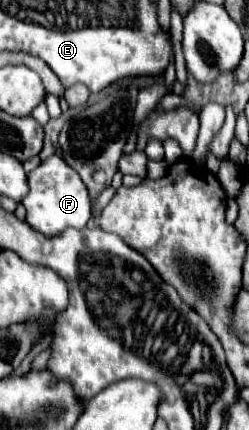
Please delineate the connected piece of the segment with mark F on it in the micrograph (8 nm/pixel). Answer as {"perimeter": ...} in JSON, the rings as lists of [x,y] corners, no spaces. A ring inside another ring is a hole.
{"perimeter":[[[51,156],[41,162],[33,172],[29,172],[29,194],[23,198],[27,208],[27,222],[45,236],[59,236],[67,228],[85,228],[91,218],[89,190],[79,178],[79,174],[61,158]]]}

